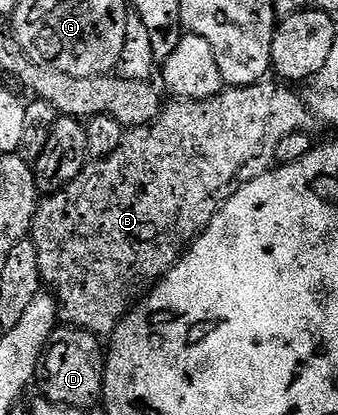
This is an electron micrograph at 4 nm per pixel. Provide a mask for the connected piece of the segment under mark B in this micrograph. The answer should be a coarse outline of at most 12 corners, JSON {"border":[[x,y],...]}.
{"border":[[280,81],[170,101],[33,217],[60,321],[98,336],[275,148]]}

